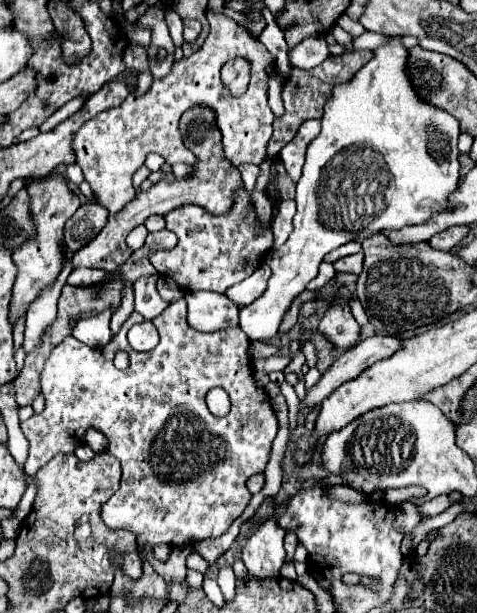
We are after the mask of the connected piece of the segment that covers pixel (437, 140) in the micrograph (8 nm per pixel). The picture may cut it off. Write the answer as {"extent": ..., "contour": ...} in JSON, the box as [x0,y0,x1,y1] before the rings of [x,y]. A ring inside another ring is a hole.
{"extent":[239,37,459,343],"contour":[[[395,37],[387,45],[377,47],[375,57],[355,73],[355,79],[335,87],[331,99],[327,101],[325,115],[321,119],[321,133],[307,147],[307,161],[297,183],[297,213],[293,217],[295,229],[289,239],[279,249],[273,249],[265,259],[273,271],[267,281],[267,289],[239,313],[239,327],[251,341],[267,343],[277,335],[279,325],[295,297],[311,279],[317,277],[319,263],[335,247],[355,241],[359,233],[361,239],[367,239],[385,229],[393,231],[407,225],[427,223],[435,215],[447,211],[449,197],[459,187],[459,121],[451,113],[427,107],[427,103],[415,99],[415,91],[411,91],[411,83],[407,83],[405,59],[407,49],[401,45],[399,37]]]}

